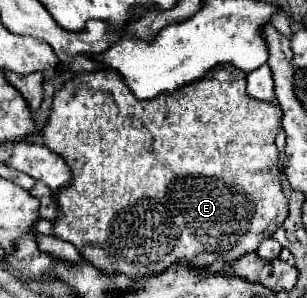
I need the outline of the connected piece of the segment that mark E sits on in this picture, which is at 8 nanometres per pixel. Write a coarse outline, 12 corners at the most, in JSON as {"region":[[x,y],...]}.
{"region":[[218,65],[56,91],[52,235],[134,281],[288,217],[282,111]]}

